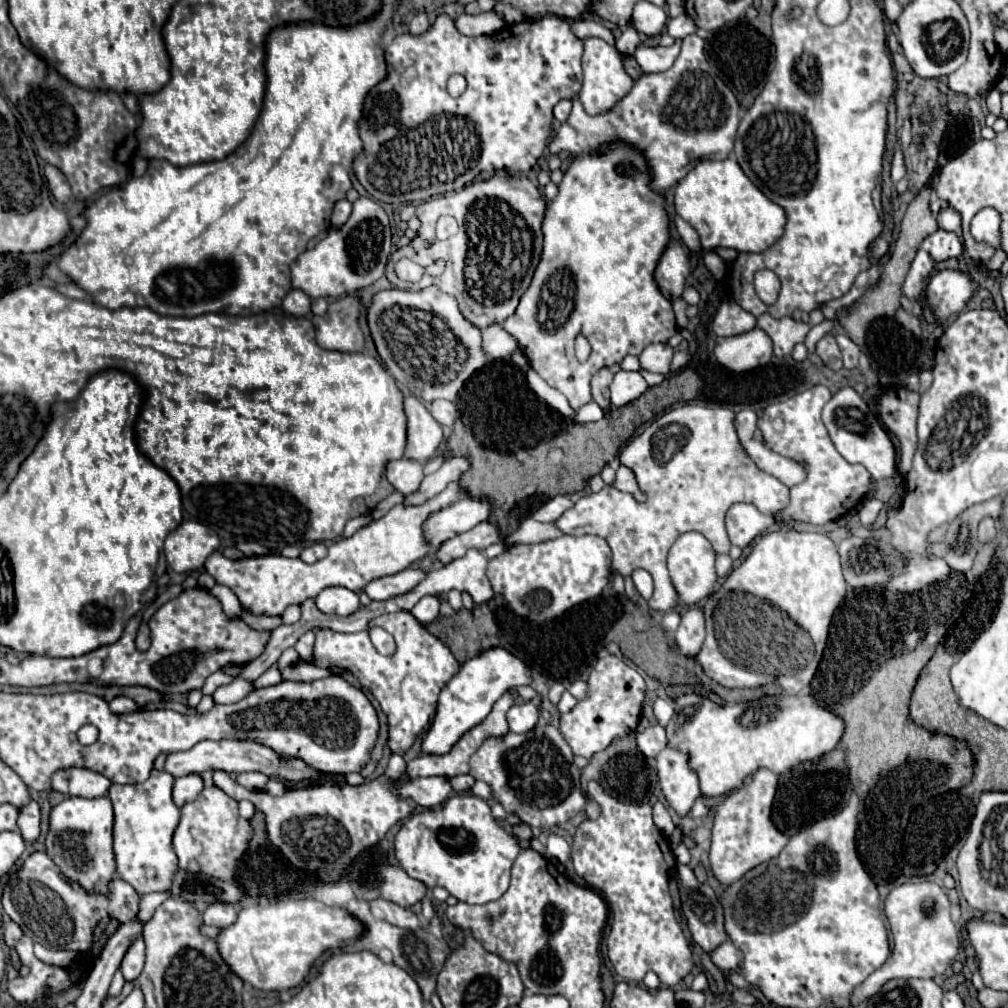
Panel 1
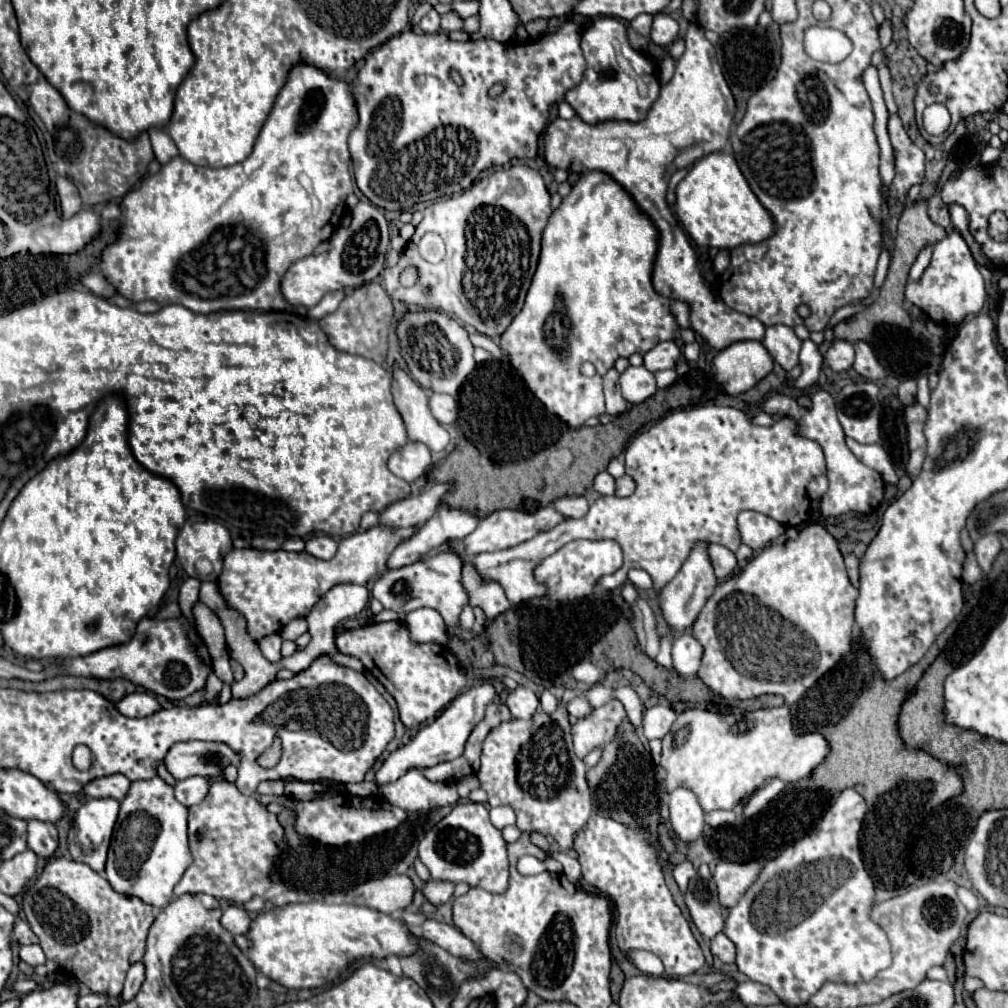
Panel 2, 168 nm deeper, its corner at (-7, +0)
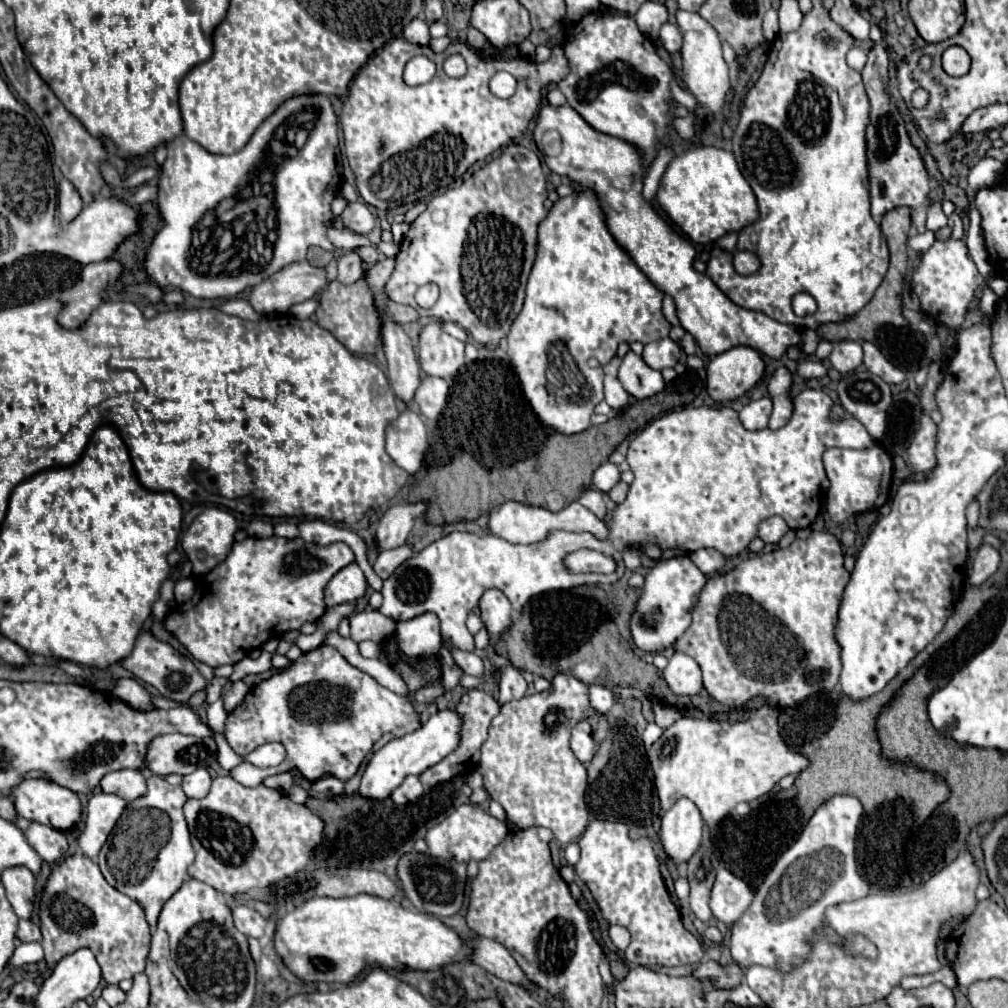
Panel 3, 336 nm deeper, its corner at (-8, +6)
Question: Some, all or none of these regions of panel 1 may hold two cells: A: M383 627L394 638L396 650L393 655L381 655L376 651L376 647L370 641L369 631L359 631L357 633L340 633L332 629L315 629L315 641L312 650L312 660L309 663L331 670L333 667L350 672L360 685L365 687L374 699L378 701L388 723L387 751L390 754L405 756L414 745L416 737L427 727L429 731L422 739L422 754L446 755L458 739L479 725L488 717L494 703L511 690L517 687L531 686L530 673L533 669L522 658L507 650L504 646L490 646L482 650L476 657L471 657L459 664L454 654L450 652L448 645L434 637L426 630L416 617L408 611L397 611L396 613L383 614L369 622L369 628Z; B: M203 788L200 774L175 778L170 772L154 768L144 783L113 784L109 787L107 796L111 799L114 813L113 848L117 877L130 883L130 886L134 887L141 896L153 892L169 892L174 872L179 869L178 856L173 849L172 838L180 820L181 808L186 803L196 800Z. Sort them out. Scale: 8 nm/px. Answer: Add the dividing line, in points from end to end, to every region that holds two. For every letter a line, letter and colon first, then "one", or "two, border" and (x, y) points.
A: two, border (459, 664), (455, 673), (439, 691), (435, 711), (429, 726)
B: two, border (175, 778), (171, 789), (171, 799), (180, 808)

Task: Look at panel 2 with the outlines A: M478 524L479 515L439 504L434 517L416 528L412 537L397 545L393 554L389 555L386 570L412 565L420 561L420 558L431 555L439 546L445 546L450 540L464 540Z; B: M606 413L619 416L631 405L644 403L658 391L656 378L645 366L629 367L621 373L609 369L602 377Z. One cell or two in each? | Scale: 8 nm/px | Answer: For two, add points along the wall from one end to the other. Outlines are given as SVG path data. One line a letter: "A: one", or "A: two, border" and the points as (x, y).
A: one
B: two, border (620, 375), (618, 384), (623, 398), (630, 405)

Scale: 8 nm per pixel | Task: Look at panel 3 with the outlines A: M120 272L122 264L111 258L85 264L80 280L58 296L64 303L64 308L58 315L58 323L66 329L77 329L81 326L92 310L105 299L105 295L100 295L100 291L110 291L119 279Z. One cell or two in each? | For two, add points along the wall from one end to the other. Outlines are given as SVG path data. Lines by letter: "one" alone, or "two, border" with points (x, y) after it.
A: one

